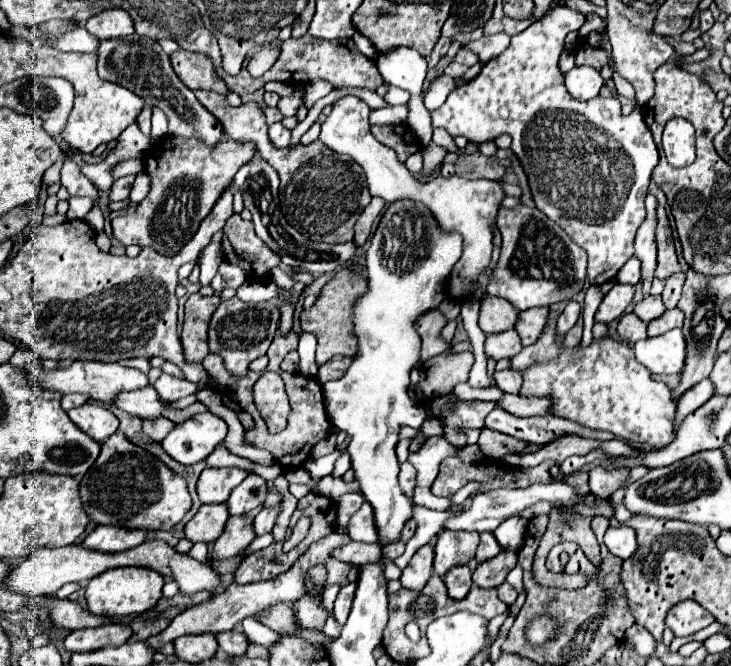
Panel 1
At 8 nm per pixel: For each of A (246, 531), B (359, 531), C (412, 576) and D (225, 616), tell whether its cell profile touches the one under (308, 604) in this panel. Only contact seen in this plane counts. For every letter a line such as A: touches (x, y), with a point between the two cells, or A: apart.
A: apart
B: apart
C: apart
D: touches (305, 577)

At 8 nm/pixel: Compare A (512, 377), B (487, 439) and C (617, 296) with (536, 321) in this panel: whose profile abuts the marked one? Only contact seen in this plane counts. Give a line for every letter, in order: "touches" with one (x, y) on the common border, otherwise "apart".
A: apart
B: apart
C: apart

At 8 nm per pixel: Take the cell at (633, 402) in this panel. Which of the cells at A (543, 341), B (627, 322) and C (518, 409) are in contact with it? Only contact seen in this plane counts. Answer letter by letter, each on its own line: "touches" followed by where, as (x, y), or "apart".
A: touches (545, 360)
B: touches (625, 342)
C: touches (541, 397)

